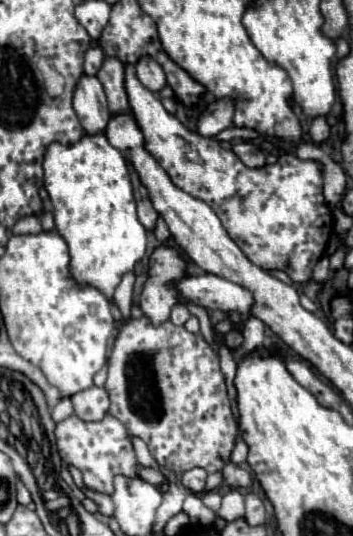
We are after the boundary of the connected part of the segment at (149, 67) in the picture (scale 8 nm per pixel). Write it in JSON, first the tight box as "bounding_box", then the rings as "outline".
{"bounding_box":[135,55,167,93],"outline":[[[143,55],[143,57],[137,61],[135,69],[137,69],[139,81],[141,81],[149,91],[157,93],[157,91],[161,91],[161,89],[167,85],[167,83],[165,83],[165,73],[161,71],[161,65],[159,65],[153,57]]]}

